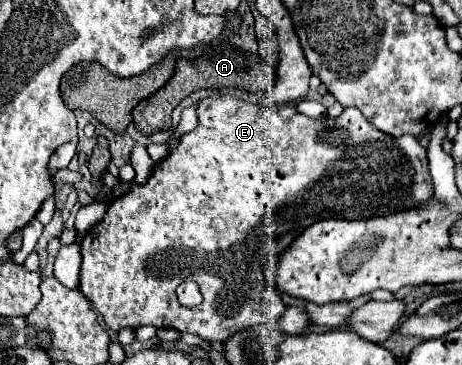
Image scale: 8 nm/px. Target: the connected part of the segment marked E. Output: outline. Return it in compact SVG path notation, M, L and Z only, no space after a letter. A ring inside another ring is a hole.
M212 96L198 102L198 126L184 134L180 140L180 146L170 152L162 162L156 164L152 176L146 180L146 184L132 188L122 198L116 198L110 202L106 216L100 224L96 224L90 232L86 232L82 240L82 272L80 272L80 290L86 294L86 298L92 302L92 306L102 314L104 322L112 330L120 330L122 326L128 326L136 330L138 326L150 324L156 328L174 328L180 332L198 334L206 342L226 342L236 332L260 326L260 324L274 324L286 310L280 292L272 282L268 282L266 270L268 264L274 264L284 250L314 222L318 220L370 220L380 216L390 216L396 212L416 210L430 202L434 196L434 186L428 170L428 158L426 148L422 148L416 140L416 136L402 136L394 138L388 134L382 134L378 128L370 126L370 122L362 116L360 110L346 108L338 118L308 118L304 114L296 114L290 120L284 120L278 116L276 110L270 110L266 106L256 106L250 102L236 100L232 96ZM184 280L194 280L200 286L200 292L204 296L202 304L196 308L184 308L176 300L176 288Z

